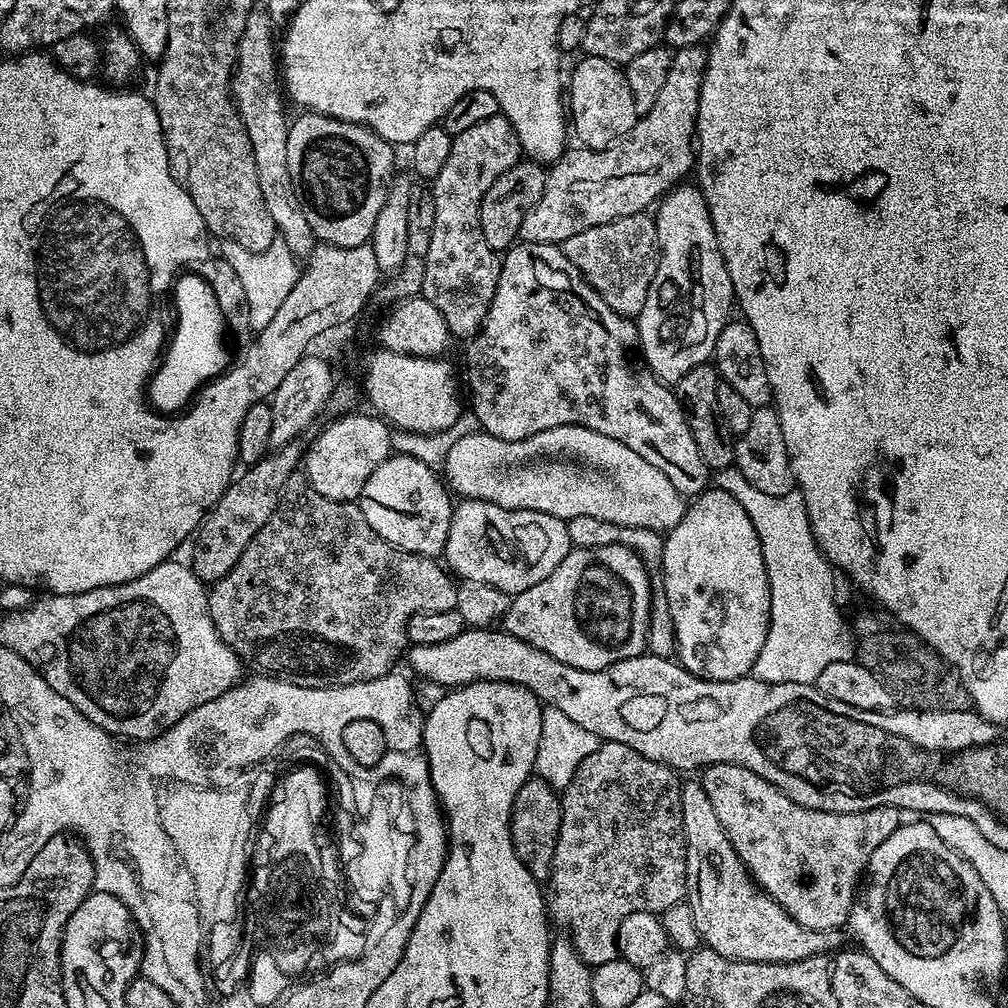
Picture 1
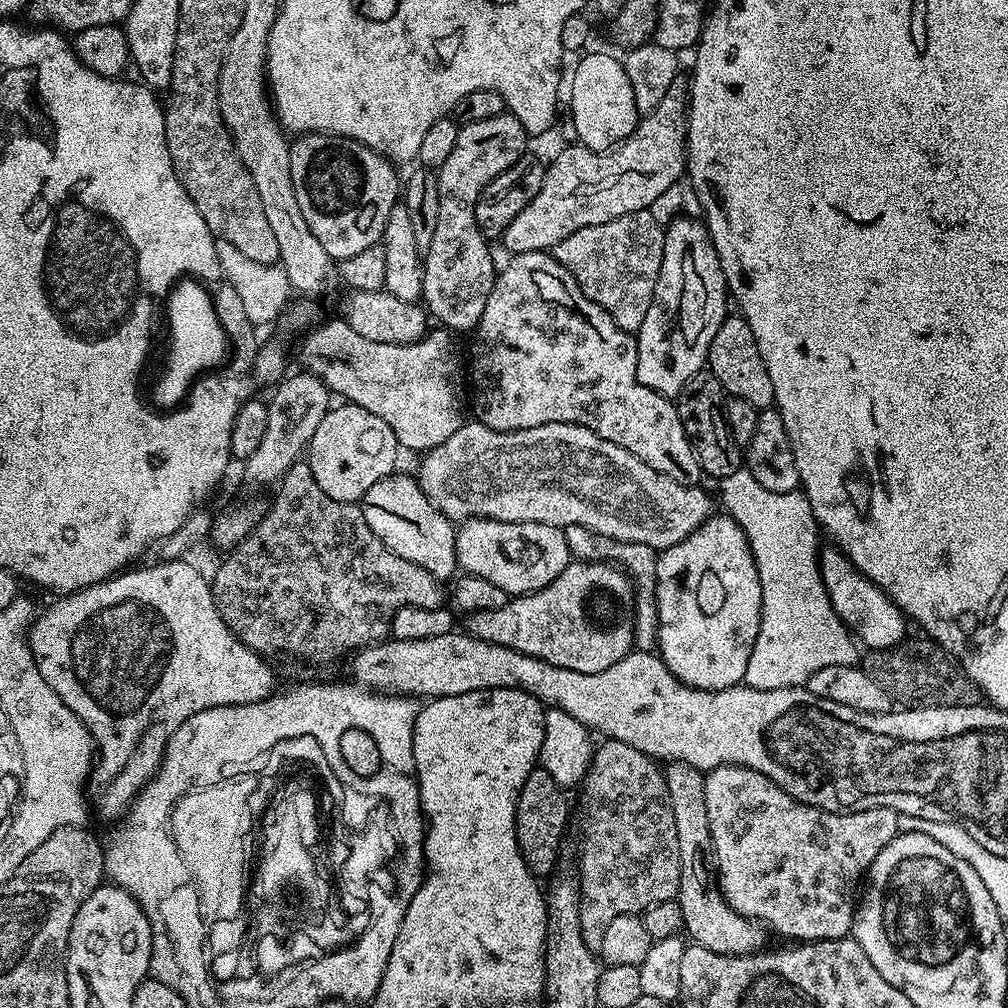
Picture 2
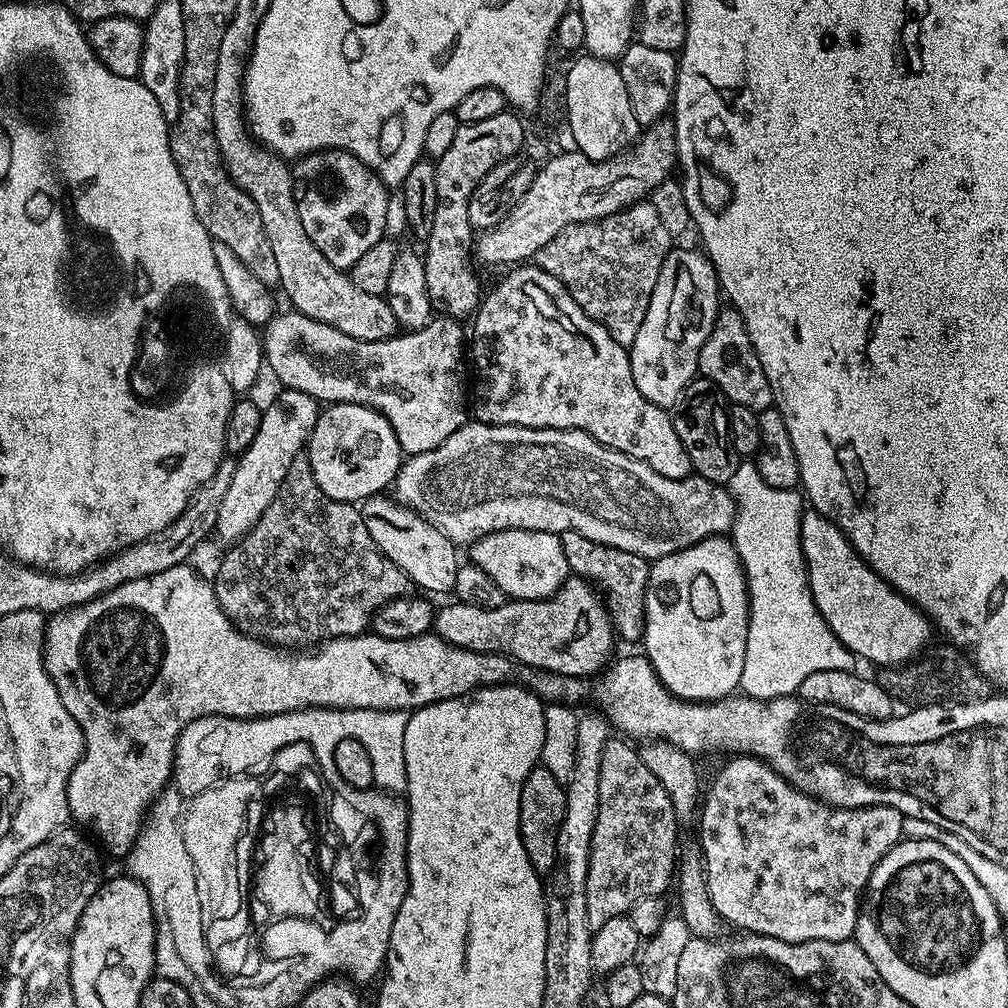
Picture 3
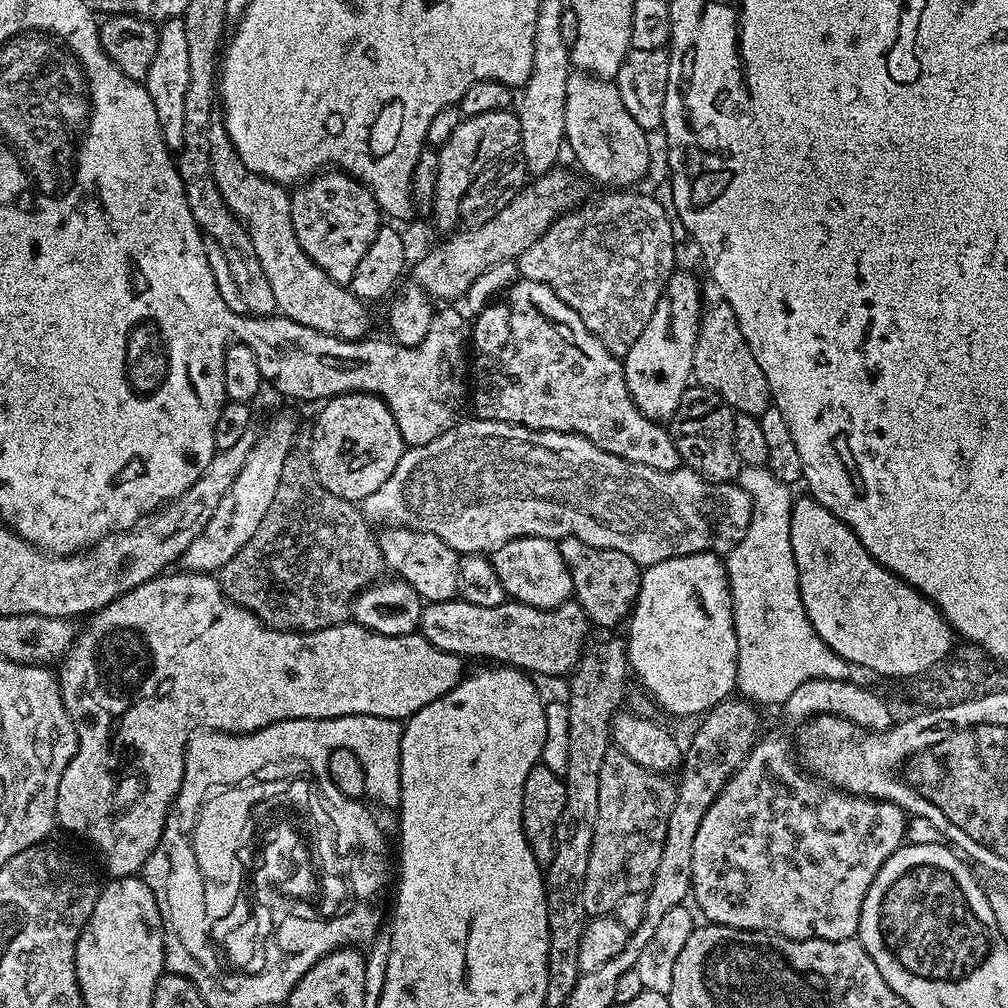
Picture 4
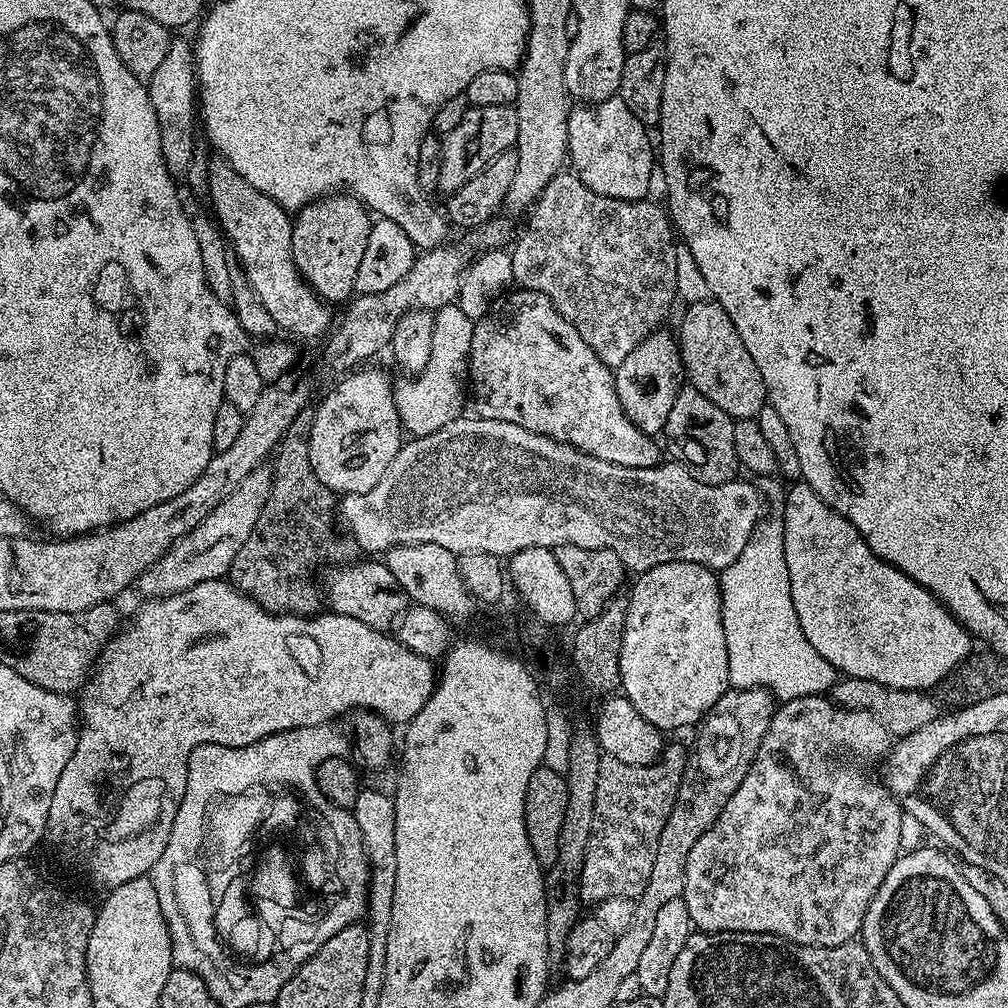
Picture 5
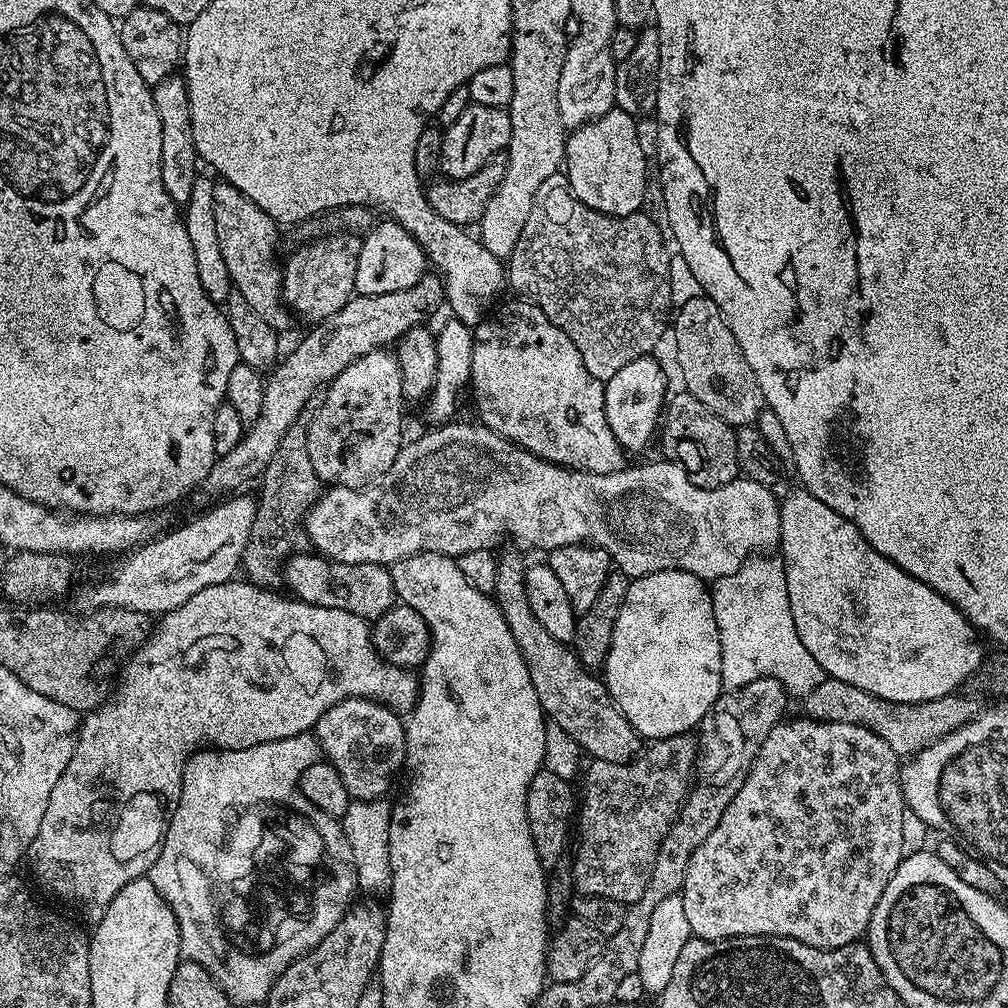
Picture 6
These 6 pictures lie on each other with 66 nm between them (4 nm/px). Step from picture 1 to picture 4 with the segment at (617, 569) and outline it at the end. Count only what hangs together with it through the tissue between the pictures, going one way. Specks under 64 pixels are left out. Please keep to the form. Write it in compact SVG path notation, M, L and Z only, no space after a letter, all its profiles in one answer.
M453 598L433 600L425 603L420 618L419 635L426 637L438 650L446 650L461 658L481 656L484 662L499 662L504 666L521 669L529 674L540 676L567 677L580 661L590 621L575 602L559 604L557 608L535 608L515 602L506 602L502 606L474 606L470 602Z

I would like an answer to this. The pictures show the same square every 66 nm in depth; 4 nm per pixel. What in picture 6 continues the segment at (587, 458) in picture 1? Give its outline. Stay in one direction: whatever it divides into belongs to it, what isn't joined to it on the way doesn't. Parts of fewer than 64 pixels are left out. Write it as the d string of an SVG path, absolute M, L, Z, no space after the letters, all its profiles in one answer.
M473 422L473 424L456 423L441 423L439 426L432 428L434 429L433 432L428 432L425 436L410 441L409 444L407 441L401 447L398 458L394 458L394 466L390 466L390 470L386 470L383 476L369 484L367 488L329 487L306 517L306 536L309 541L312 539L313 546L311 545L311 547L319 555L325 556L326 559L337 560L343 564L391 566L402 558L410 558L419 552L441 552L443 556L455 558L470 550L495 549L496 543L503 536L509 536L517 544L513 545L520 550L525 550L524 548L551 550L571 544L604 548L612 557L613 565L617 569L623 570L630 578L654 574L658 570L674 570L677 568L678 570L686 570L705 582L715 582L726 574L734 574L734 570L738 570L745 564L753 553L760 554L765 550L775 549L780 543L780 505L777 493L772 493L773 489L769 485L737 478L721 488L699 488L694 486L694 482L690 482L690 478L681 464L674 464L667 458L659 458L660 460L654 461L653 464L640 464L637 468L626 466L622 470L610 474L583 472L577 468L563 468L561 464L551 464L549 460L538 458L533 452L528 452L525 448L519 448L513 440L507 440L506 437L499 436L497 432L485 428L479 422Z

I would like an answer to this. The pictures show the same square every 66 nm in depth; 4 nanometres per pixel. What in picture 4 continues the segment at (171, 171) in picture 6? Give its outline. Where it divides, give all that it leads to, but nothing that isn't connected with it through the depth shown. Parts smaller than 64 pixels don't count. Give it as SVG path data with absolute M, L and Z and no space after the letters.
M183 19L163 21L158 28L158 54L154 54L154 62L150 62L150 74L142 81L144 89L150 94L150 102L154 102L154 111L158 114L158 126L162 130L162 138L170 150L180 150L184 146L186 130L186 90L190 86L190 53L186 26Z

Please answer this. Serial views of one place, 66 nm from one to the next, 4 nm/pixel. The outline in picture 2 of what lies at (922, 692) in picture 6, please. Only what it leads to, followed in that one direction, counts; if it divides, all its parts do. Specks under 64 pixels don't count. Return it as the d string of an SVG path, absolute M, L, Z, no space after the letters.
M824 546L820 550L820 577L824 580L824 590L832 609L838 614L841 622L848 625L855 639L865 649L879 650L893 648L905 639L904 631L910 628L904 611L874 582L866 579L857 568L835 546Z

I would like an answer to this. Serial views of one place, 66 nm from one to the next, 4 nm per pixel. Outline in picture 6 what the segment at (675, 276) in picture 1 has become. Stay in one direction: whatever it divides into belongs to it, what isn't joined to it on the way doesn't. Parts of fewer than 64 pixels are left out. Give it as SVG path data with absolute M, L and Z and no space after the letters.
M651 355L640 356L634 362L626 362L614 378L610 378L604 384L604 409L606 410L606 422L614 422L614 438L618 438L620 447L625 453L640 452L652 440L652 435L657 435L658 421L666 407L666 393L669 391L668 380L664 377L664 372L660 369L660 364Z

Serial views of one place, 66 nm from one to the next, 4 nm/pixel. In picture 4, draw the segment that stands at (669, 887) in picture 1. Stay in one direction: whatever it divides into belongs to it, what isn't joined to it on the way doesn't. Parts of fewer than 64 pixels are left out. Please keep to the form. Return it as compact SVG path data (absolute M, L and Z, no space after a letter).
M614 746L602 758L602 774L598 778L598 822L594 826L594 842L590 846L590 862L586 866L586 878L582 886L584 911L589 917L615 913L616 907L628 894L647 893L654 882L654 872L662 859L662 846L666 842L666 822L670 822L670 810L674 810L676 784L667 775L651 772L638 762L630 762Z

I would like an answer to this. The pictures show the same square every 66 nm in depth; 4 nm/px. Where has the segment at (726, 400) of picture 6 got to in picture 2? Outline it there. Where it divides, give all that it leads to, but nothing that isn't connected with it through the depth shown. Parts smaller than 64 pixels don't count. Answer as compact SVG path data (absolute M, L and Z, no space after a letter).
M739 314L724 317L722 326L718 326L718 334L714 334L714 342L708 347L706 361L707 371L718 378L728 396L746 398L750 406L758 410L770 408L774 404L774 385L770 382L770 374L766 374L766 362L762 362L762 354L758 354L758 342L754 342L754 330Z

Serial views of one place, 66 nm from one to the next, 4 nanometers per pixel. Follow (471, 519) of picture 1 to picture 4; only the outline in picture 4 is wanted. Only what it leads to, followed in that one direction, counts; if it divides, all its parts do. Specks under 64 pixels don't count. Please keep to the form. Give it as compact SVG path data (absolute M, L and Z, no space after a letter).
M533 536L514 538L491 553L490 559L498 578L502 578L502 586L515 603L535 608L557 608L559 604L567 604L573 599L570 570L557 541Z

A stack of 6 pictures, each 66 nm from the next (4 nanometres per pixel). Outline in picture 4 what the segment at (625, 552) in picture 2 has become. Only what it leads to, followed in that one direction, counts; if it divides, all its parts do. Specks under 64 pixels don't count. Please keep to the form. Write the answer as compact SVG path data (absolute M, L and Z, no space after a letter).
M573 536L562 538L558 543L562 558L570 570L575 603L580 605L584 615L588 617L595 627L597 624L600 628L608 628L604 630L615 629L612 628L615 624L621 623L620 625L623 625L629 619L632 605L636 603L636 595L640 593L641 565L636 564L634 558L622 554L622 550L610 550L609 548L599 548L598 546L583 544L581 540Z

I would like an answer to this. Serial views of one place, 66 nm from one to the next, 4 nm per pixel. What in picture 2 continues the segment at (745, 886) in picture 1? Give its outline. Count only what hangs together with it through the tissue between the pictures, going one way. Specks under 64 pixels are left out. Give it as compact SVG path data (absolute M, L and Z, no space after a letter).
M673 760L662 768L666 790L670 798L670 806L674 810L674 826L678 830L678 858L680 859L680 891L678 901L681 904L683 931L692 944L701 944L706 950L714 950L720 956L745 956L751 952L759 952L765 947L764 932L766 928L759 920L735 912L724 901L724 894L715 883L708 881L710 876L710 826L706 818L706 794L704 793L705 773L690 766L686 762Z

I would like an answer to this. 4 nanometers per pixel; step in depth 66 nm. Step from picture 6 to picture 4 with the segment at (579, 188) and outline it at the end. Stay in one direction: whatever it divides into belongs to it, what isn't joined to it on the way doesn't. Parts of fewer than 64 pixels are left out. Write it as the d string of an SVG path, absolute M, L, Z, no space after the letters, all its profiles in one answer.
M579 70L569 75L564 138L567 151L572 151L580 163L579 171L600 184L609 184L609 189L631 189L639 185L636 183L648 172L649 133L644 132L627 112L622 94L618 94L612 80L603 80L601 76L590 76Z

